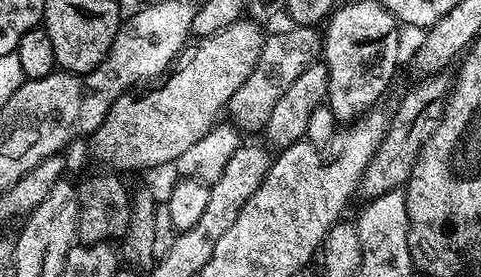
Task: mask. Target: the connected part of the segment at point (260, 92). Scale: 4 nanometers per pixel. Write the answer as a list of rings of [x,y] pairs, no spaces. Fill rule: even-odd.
[[[311,26],[288,29],[292,30],[284,30],[281,34],[269,33],[265,37],[262,56],[258,56],[258,64],[254,64],[254,72],[250,72],[246,84],[242,84],[242,88],[234,92],[230,112],[232,110],[237,118],[235,121],[245,131],[246,129],[263,131],[265,124],[270,120],[270,112],[274,112],[274,104],[278,104],[286,88],[290,88],[290,84],[294,84],[294,80],[298,80],[298,76],[302,76],[304,69],[311,66],[314,61],[312,53],[315,50],[317,53],[318,50],[317,31]]]

